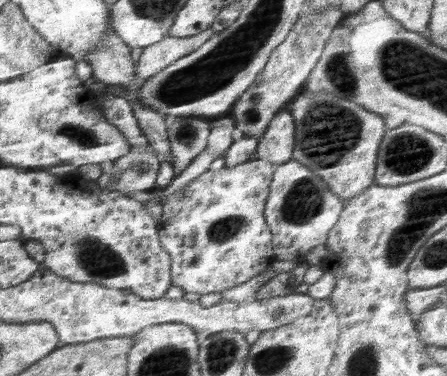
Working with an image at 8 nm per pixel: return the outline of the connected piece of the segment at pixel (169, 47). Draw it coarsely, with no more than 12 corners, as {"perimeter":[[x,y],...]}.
{"perimeter":[[208,31],[168,37],[138,61],[139,85],[192,56],[208,43]]}

